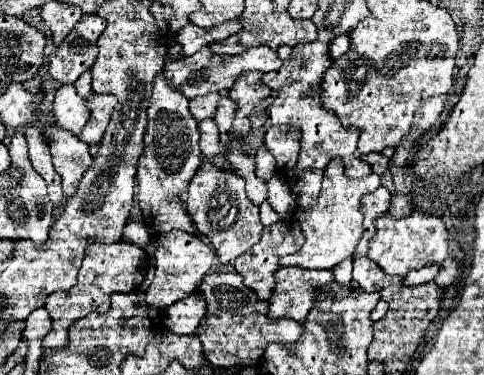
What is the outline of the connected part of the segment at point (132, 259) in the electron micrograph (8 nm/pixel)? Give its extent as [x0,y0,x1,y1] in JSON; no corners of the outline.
[42,242,148,350]

